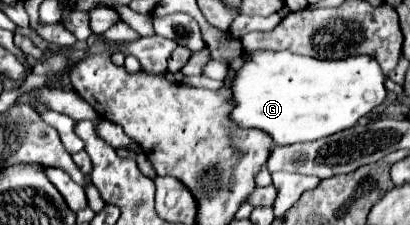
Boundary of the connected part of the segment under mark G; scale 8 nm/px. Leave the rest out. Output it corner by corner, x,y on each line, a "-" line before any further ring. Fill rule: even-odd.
257,50
247,56
251,58
235,74
233,100
237,106
231,112
231,120
243,128
269,132
275,145
319,140
353,128
361,116
369,114
387,98
387,76
375,58
367,54
343,60
317,60
289,50

